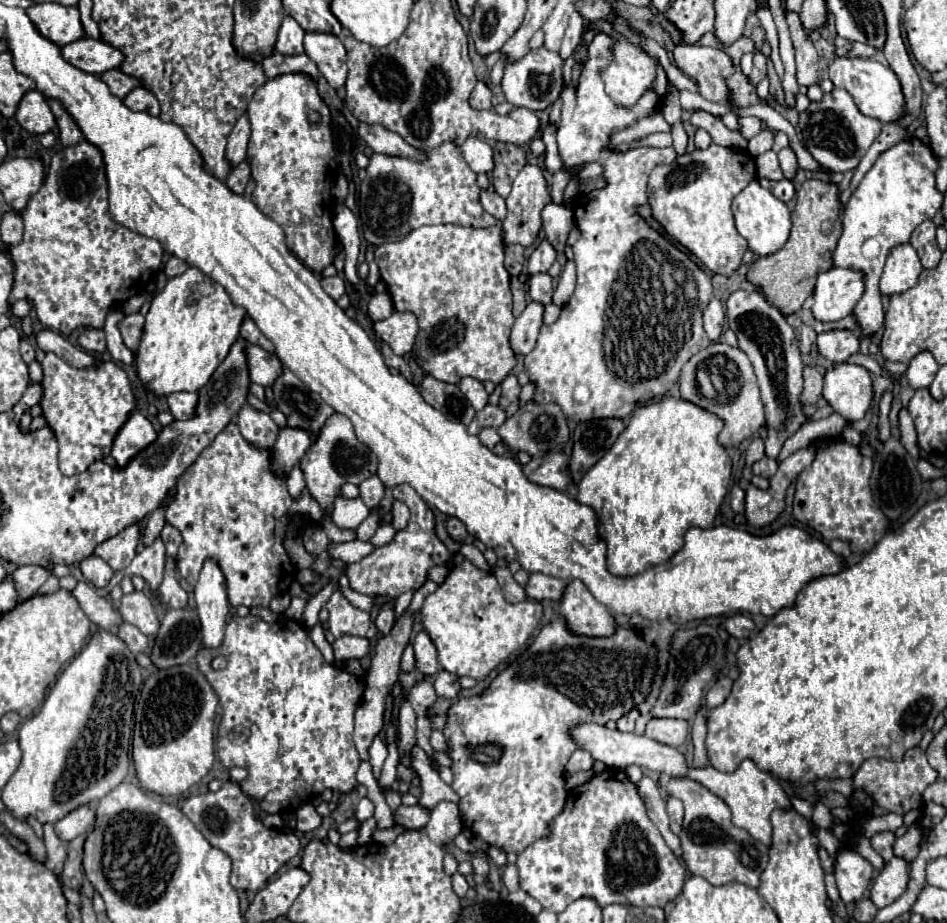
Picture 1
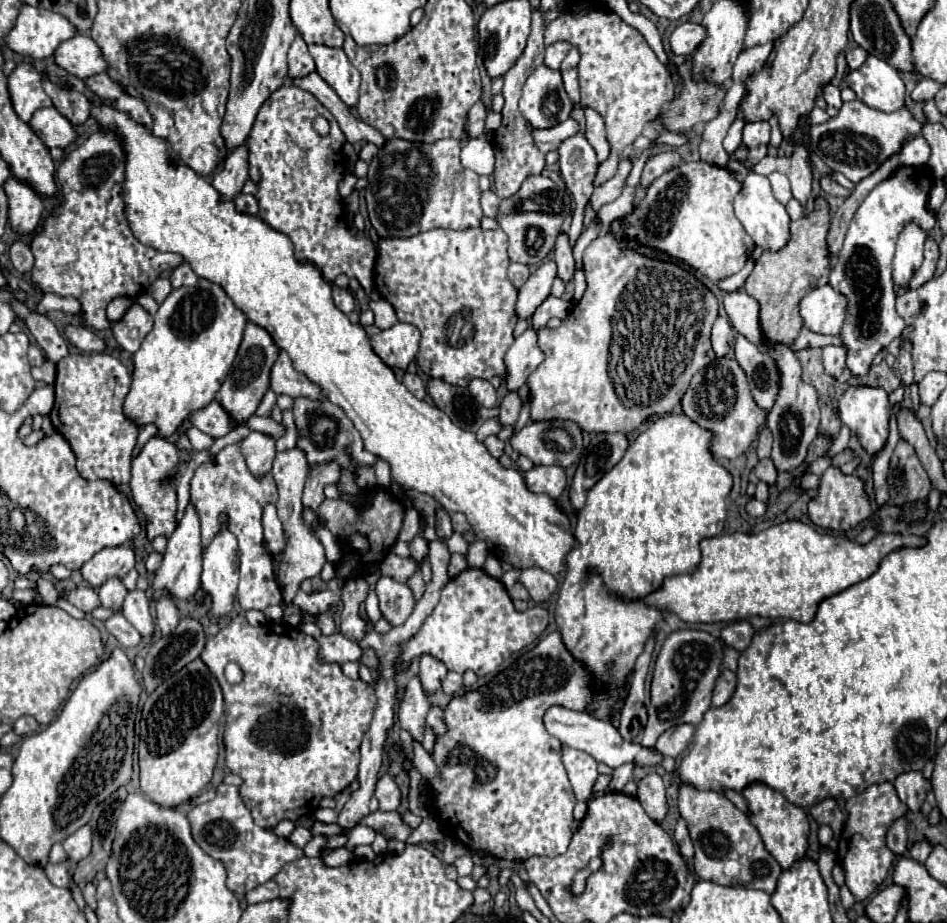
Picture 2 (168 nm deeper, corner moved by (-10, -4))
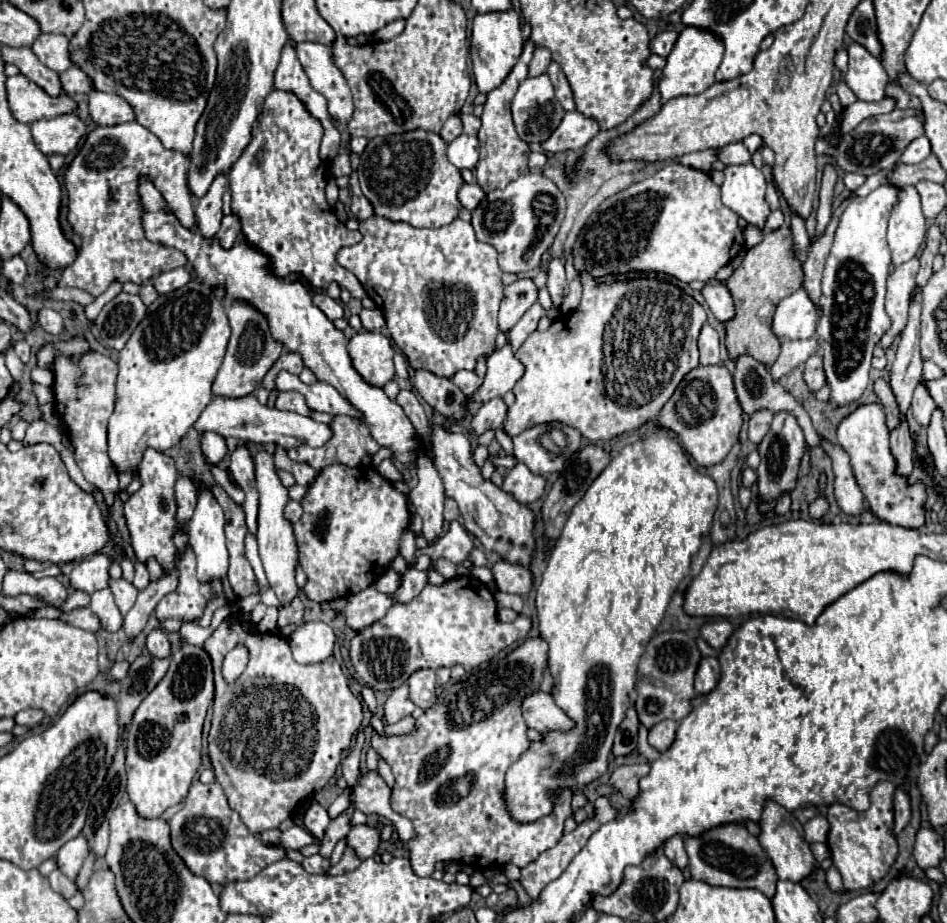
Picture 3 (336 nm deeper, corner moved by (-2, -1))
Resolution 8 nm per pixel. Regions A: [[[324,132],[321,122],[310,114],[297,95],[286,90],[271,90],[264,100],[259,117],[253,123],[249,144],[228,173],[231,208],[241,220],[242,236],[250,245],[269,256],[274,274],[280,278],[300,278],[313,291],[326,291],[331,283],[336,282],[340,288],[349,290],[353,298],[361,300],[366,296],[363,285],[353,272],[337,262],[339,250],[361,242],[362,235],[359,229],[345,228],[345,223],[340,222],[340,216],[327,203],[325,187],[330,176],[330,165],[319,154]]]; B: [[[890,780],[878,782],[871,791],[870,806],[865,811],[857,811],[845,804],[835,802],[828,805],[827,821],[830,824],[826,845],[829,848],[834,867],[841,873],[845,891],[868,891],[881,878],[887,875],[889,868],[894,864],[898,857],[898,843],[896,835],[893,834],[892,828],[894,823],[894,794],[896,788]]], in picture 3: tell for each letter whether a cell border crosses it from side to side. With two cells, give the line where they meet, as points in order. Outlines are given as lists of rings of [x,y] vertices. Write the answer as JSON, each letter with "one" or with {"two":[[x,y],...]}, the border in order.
{"A":"one","B":"one"}

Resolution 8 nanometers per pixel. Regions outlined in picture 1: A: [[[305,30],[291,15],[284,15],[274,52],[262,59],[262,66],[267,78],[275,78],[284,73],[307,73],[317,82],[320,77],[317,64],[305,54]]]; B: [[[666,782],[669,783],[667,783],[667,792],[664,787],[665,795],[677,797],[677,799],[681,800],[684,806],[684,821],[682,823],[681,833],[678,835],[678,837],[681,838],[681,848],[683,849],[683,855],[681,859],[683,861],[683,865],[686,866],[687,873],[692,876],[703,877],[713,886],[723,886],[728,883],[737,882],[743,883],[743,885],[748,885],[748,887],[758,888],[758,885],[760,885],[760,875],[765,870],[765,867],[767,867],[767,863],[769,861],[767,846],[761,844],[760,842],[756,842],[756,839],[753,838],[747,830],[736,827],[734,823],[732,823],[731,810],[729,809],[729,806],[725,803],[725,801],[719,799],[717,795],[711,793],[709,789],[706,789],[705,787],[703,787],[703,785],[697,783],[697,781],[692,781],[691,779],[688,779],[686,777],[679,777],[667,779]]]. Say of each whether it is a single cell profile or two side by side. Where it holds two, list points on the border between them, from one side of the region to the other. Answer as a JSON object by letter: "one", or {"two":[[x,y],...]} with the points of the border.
{"A":{"two":[[274,52],[281,52],[283,54],[303,53]]},"B":"one"}

